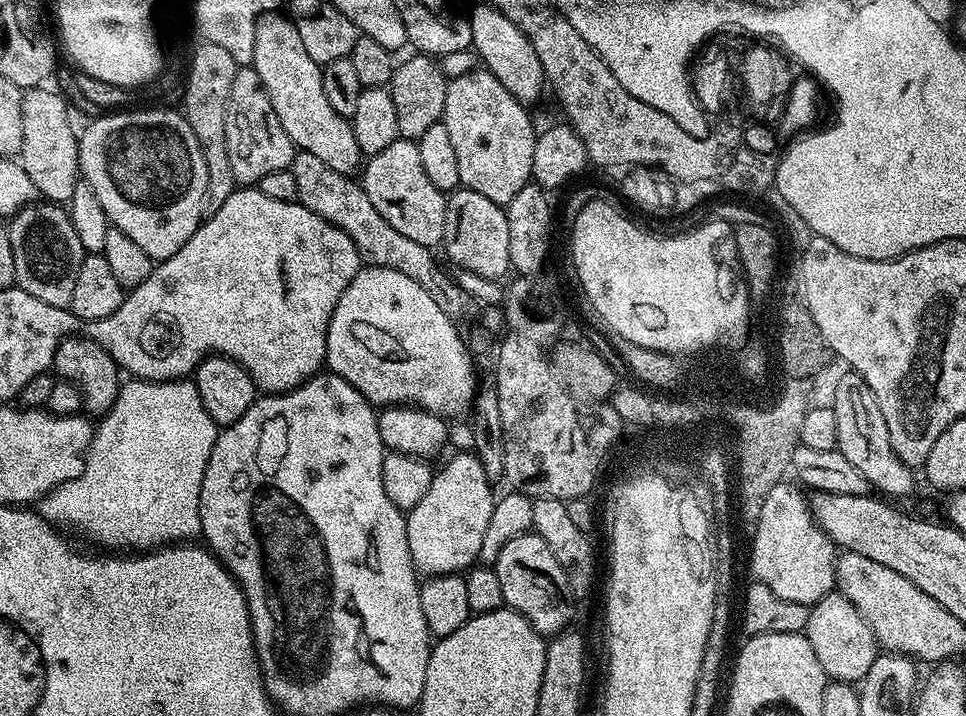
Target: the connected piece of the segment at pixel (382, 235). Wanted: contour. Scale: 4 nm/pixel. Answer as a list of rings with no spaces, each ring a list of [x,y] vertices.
[[[302,151],[293,155],[290,171],[294,174],[296,200],[306,206],[306,210],[318,214],[318,218],[341,228],[360,251],[361,261],[374,268],[398,270],[398,274],[414,278],[414,282],[418,282],[418,286],[422,286],[422,290],[426,290],[426,294],[430,294],[430,298],[434,298],[434,302],[438,302],[438,306],[442,306],[442,310],[450,317],[461,318],[471,314],[474,309],[472,296],[466,294],[466,290],[462,290],[462,286],[458,286],[451,275],[447,276],[440,269],[436,261],[437,253],[394,230],[394,226],[390,226],[390,222],[386,222],[386,218],[374,210],[359,179],[334,170],[334,166],[326,166],[326,162],[322,162],[322,158],[317,158],[315,154]]]

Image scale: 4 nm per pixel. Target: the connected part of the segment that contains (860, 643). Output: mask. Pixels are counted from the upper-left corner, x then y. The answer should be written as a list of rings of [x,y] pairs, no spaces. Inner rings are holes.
[[[838,590],[829,592],[817,604],[811,605],[811,609],[810,622],[804,627],[803,635],[807,636],[810,646],[814,649],[814,655],[818,657],[818,663],[822,666],[825,677],[832,682],[850,685],[863,680],[870,666],[874,666],[878,655],[878,645],[866,618],[862,618],[862,614],[854,610],[854,602],[850,602]]]

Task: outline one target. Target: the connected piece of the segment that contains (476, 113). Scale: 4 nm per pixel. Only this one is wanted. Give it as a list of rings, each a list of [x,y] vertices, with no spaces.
[[[486,70],[449,80],[442,122],[454,145],[458,178],[463,187],[506,206],[522,186],[530,183],[538,128],[532,125],[528,112],[529,109],[519,104],[510,90]]]

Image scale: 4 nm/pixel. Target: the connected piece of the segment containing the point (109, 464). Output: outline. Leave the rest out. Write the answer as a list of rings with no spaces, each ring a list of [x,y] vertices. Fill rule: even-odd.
[[[135,378],[129,379],[127,382],[121,383],[120,392],[117,394],[117,400],[114,402],[113,406],[107,413],[102,416],[99,421],[98,427],[93,431],[92,434],[92,444],[87,450],[84,457],[84,469],[82,474],[78,474],[78,478],[74,478],[70,482],[65,484],[60,484],[54,490],[50,490],[47,494],[43,496],[41,500],[38,501],[38,511],[45,520],[49,520],[57,529],[67,530],[69,533],[77,532],[80,536],[85,536],[88,540],[93,540],[96,544],[101,544],[101,549],[104,550],[155,550],[158,548],[163,548],[165,546],[175,546],[181,542],[192,542],[201,535],[200,530],[200,495],[202,494],[202,478],[206,474],[206,462],[210,462],[210,450],[214,450],[214,442],[218,435],[218,425],[214,422],[214,418],[210,418],[210,414],[206,414],[206,406],[202,406],[202,394],[198,394],[198,386],[196,385],[195,379],[185,378],[183,380],[138,380]]]

